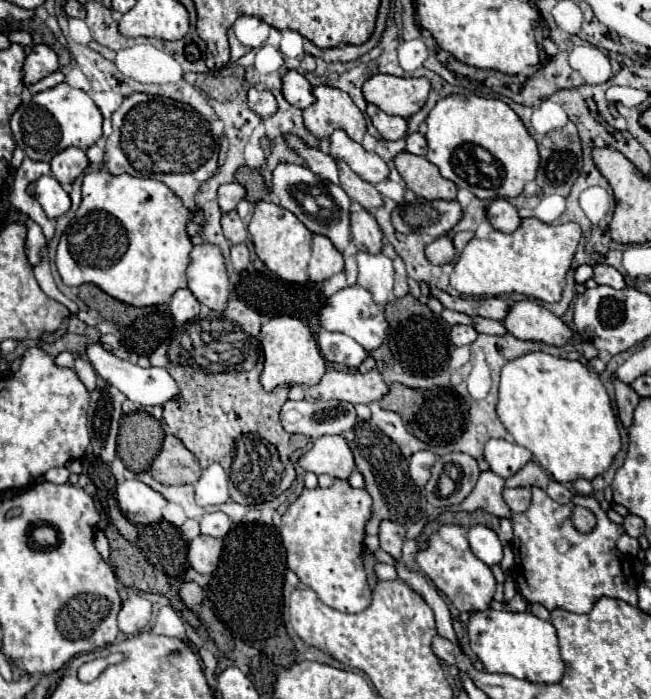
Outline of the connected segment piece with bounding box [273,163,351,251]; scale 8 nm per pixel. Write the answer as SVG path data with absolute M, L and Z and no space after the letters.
M285 163L277 165L273 171L273 193L281 199L281 207L289 209L311 233L329 237L339 251L345 251L345 247L351 243L351 199L347 199L347 193L339 185L317 177L307 167Z

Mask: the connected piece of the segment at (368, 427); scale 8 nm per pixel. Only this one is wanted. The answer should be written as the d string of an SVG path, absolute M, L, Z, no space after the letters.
M359 421L349 433L343 433L343 437L347 439L353 451L357 469L365 477L367 483L365 489L373 497L373 517L365 527L367 535L377 535L379 523L385 519L399 523L403 527L417 523L417 519L421 521L425 515L427 501L425 497L421 497L421 489L409 479L409 471L407 471L409 461L401 455L401 449L397 445L391 447L391 439L385 437L385 433L381 433L373 423L367 421Z

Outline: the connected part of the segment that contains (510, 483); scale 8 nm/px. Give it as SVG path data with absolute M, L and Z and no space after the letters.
M529 461L521 471L507 479L507 487L541 487L547 489L549 475L533 461Z

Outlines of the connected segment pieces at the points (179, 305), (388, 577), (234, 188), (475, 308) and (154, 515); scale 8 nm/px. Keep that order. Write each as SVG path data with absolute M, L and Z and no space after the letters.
M188 288L177 289L173 293L173 299L171 299L169 307L171 307L174 320L179 323L195 320L199 311L201 311L201 303L197 301L197 297Z
M377 563L377 565L375 565L375 573L377 573L379 581L395 581L395 579L397 579L397 569L395 569L393 565Z
M237 181L233 183L227 183L227 185L221 185L219 187L219 207L223 213L227 211L233 211L235 205L245 197L245 187Z
M431 289L433 297L437 297L443 307L467 313L467 315L479 315L495 321L503 321L509 313L509 303L501 297L485 297L485 299L461 299L461 297L451 297L449 293L443 293L439 289Z
M123 481L123 483L117 485L117 503L119 503L123 515L129 521L149 525L149 523L155 523L155 521L161 521L163 519L161 509L167 505L167 499L159 491L155 491L149 485L145 485L143 481Z

